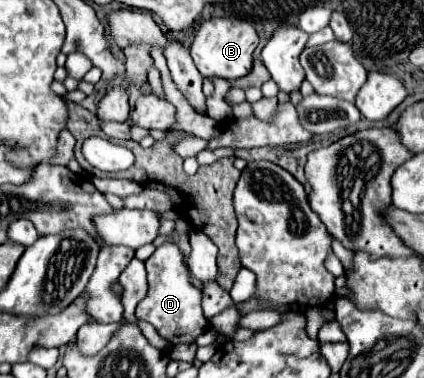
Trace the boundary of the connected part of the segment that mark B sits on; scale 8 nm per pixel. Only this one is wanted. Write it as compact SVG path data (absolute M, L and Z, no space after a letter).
M213 18L201 24L189 52L197 70L205 78L217 76L225 80L237 80L251 72L253 50L257 48L257 44L259 44L259 36L253 30L253 26L249 26L249 22L237 22L235 18Z

